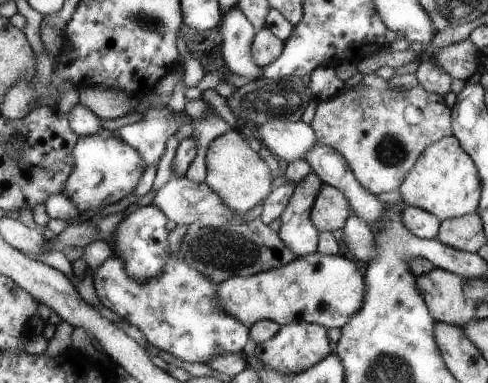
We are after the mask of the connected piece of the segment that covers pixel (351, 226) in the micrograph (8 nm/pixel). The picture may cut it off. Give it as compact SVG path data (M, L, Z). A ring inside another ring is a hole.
M351 213L345 228L342 229L342 246L344 255L352 255L362 263L370 263L377 255L377 244L373 230L358 215Z

